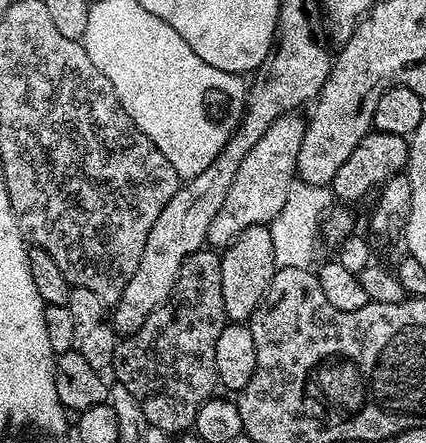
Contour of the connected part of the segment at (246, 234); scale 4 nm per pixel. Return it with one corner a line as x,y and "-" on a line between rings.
255,225
243,229
243,233
239,233
237,240
224,248
221,255
221,292
226,320
249,320
263,301
277,269
270,228
266,225

